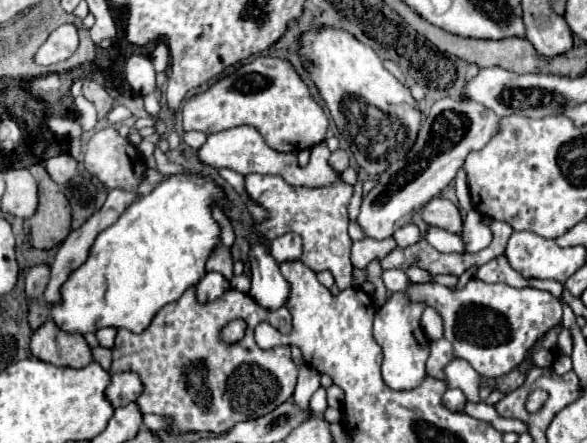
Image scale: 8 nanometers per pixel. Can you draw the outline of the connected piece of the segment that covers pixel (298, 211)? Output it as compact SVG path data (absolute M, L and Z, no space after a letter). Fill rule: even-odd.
M246 175L246 191L254 201L264 205L270 211L270 219L260 223L260 233L268 239L282 237L290 231L298 233L304 239L304 253L302 263L312 271L330 271L336 279L340 291L352 287L354 283L354 267L350 263L350 247L352 239L348 237L348 201L354 193L352 185L338 183L332 187L318 187L318 189L296 189L288 185L278 175Z

